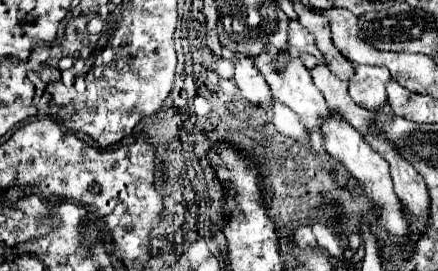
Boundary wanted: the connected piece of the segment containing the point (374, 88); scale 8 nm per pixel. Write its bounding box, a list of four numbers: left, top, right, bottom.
[350,65,390,111]

